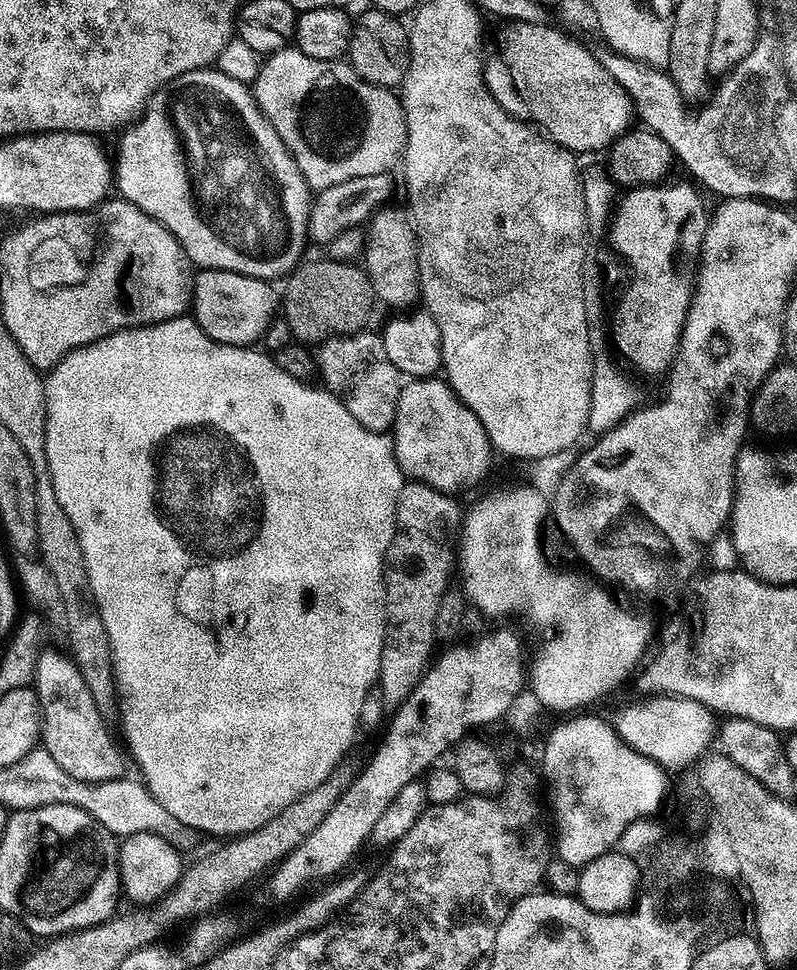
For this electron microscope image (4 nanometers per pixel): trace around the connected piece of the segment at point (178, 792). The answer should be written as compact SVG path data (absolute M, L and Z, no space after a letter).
M183 315L183 316L178 316L178 317L176 317L176 319L175 319L175 320L167 320L167 321L166 321L166 322L162 322L162 323L161 323L161 324L146 324L146 325L144 325L144 327L142 327L142 328L124 328L124 329L123 329L123 330L121 330L121 331L120 331L120 332L111 332L111 333L110 333L110 334L109 334L109 336L104 336L104 337L103 337L103 338L102 338L102 339L100 339L100 340L95 340L95 341L94 341L94 343L92 343L92 344L84 344L84 345L82 345L82 346L81 346L81 348L76 348L76 349L74 349L74 351L73 351L73 352L68 352L68 353L67 353L67 354L65 354L65 356L63 356L63 357L61 357L61 359L60 359L60 360L59 360L59 361L57 361L57 363L56 363L56 364L55 364L55 365L53 365L53 367L52 367L52 368L51 368L51 369L50 369L50 371L49 371L49 372L48 372L48 373L47 373L47 376L46 376L46 379L45 379L45 380L44 380L44 410L45 410L45 412L46 412L46 460L47 460L47 462L48 462L48 463L49 463L49 470L50 470L50 478L51 478L51 479L52 479L52 480L53 480L53 486L54 486L54 494L56 494L56 495L57 495L57 498L58 498L58 502L60 502L60 503L61 503L61 506L62 506L62 510L64 510L64 511L65 511L65 512L66 512L66 516L67 516L67 518L69 518L69 520L70 520L70 522L71 522L71 523L72 523L72 524L73 524L73 530L74 530L74 531L76 531L76 534L77 534L77 538L78 538L78 542L79 542L79 543L80 543L80 544L81 544L81 552L82 552L82 558L83 558L83 559L84 559L84 562L85 562L85 570L86 570L86 574L87 574L87 575L88 575L88 580L89 580L89 588L90 588L90 590L91 590L91 591L92 591L92 594L93 594L93 601L94 601L94 602L95 602L95 604L96 604L96 606L97 606L97 610L98 610L98 614L100 614L100 615L101 615L101 618L102 618L102 623L103 623L103 625L104 625L104 626L105 626L105 628L106 628L106 635L107 635L107 637L108 637L108 638L109 638L109 652L110 652L110 654L111 654L111 655L112 655L112 668L113 668L113 674L114 674L114 676L115 676L115 679L116 679L116 693L117 693L117 695L118 695L118 696L119 696L119 721L118 721L118 724L119 724L119 727L121 727L121 726L122 726L122 727L124 727L124 740L125 740L125 742L126 742L126 743L128 743L128 748L129 748L129 750L130 750L130 751L132 751L132 756L133 756L133 758L134 758L134 759L136 759L136 764L137 764L137 766L138 766L138 767L140 767L140 772L141 772L141 774L142 774L142 775L144 775L144 776L142 776L142 775L140 775L140 776L141 776L141 777L142 777L142 780L143 780L143 783L144 783L144 784L145 784L145 785L146 785L146 787L147 787L147 789L148 789L148 790L149 790L149 792L151 792L151 793L152 793L152 796L153 796L153 797L154 797L154 799L157 799L157 800L158 800L158 802L160 802L160 803L161 803L161 804L162 804L162 806L164 806L164 807L165 807L165 808L166 808L166 810L170 810L170 812L171 812L171 814L174 814L174 816L175 816L175 817L176 817L176 818L178 818L178 820L179 820L179 821L180 821L180 822L184 822L184 823L186 823L186 824L187 824L187 826L194 826L194 827L196 827L196 828L197 828L197 829L198 829L198 830L200 830L200 831L201 831L201 832L202 832L202 833L205 833L205 834L209 834L209 835L210 835L210 836L211 836L211 834L212 834L212 835L214 835L214 836L220 836L220 837L219 837L219 838L235 838L235 837L238 837L238 836L242 836L242 835L244 835L244 833L245 833L245 832L253 832L253 831L254 831L254 830L258 830L258 826L262 826L262 825L263 825L263 824L265 824L265 823L266 823L266 822L270 822L270 818L274 818L274 814L278 814L278 813L279 813L279 812L280 812L280 811L282 811L282 810L283 810L283 809L284 809L284 808L285 808L285 807L286 807L286 806L290 806L290 802L294 802L294 801L295 801L295 800L296 800L296 799L297 799L297 798L299 798L299 796L301 796L301 795L302 795L302 794L306 794L306 793L307 793L307 792L309 792L309 791L310 791L310 790L314 790L314 786L318 786L318 782L322 782L322 781L323 781L323 780L324 780L324 779L325 779L325 778L326 778L326 777L328 777L328 776L329 776L329 775L330 775L330 773L331 773L331 772L333 772L333 771L334 771L334 770L335 770L335 769L336 769L336 765L337 765L337 764L339 764L339 763L341 763L341 761L343 761L343 760L344 760L344 759L345 759L345 756L344 756L344 754L345 754L345 753L346 753L346 752L347 752L347 750L348 750L348 747L350 747L350 746L351 746L351 744L352 744L352 743L354 743L354 742L355 742L355 740L356 740L356 732L357 732L357 733L358 733L358 729L359 729L359 728L360 728L360 711L361 711L361 710L362 710L362 702L363 702L363 701L364 701L364 699L365 699L365 697L367 697L367 696L368 696L368 695L369 695L369 694L370 694L370 691L371 691L371 690L372 690L372 689L373 689L373 686L374 686L374 685L375 685L375 684L376 684L376 683L377 683L377 681L379 681L379 678L380 678L380 659L381 659L381 658L382 658L382 642L383 642L383 641L384 641L384 581L383 581L383 579L384 579L384 555L385 555L385 554L386 554L386 550L387 550L387 549L388 549L388 547L389 547L389 546L390 546L390 542L391 542L391 541L392 541L392 539L393 539L393 538L394 538L394 534L395 534L395 533L396 533L396 507L397 507L397 506L398 506L398 494L399 494L399 493L400 493L400 491L401 491L401 490L402 490L402 486L403 486L403 485L404 485L404 483L405 483L405 482L406 482L406 477L405 477L405 475L404 475L404 471L402 471L402 470L401 470L401 469L400 469L400 467L399 467L399 466L398 466L398 462L397 462L397 461L396 461L396 451L394 451L394 449L392 449L392 437L391 437L391 435L388 435L388 434L385 434L385 433L383 433L383 432L371 432L371 431L370 431L370 430L366 430L366 429L365 429L365 428L364 428L364 427L363 427L363 426L361 426L361 424L360 424L360 423L358 423L358 422L357 422L357 421L356 421L356 419L355 419L355 418L354 418L354 414L350 414L350 410L346 410L346 406L345 406L345 405L344 405L344 403L343 403L343 402L341 402L341 400L340 400L340 399L338 399L338 398L337 398L337 396L335 396L335 395L334 395L334 394L333 394L333 393L331 393L331 392L329 392L329 391L327 391L327 390L325 390L325 389L324 389L324 388L323 388L323 387L320 387L320 386L313 386L313 385L312 385L312 384L303 384L303 383L302 383L302 382L298 382L298 381L297 381L297 380L295 380L295 379L294 379L294 378L290 378L290 374L286 374L286 370L282 370L282 369L281 369L281 368L280 368L280 367L278 367L278 365L277 365L277 364L276 364L276 361L275 361L275 359L273 359L273 357L272 357L272 356L271 356L271 355L269 355L269 353L267 353L267 352L265 352L265 351L263 351L263 350L257 350L257 352L255 352L255 351L256 351L256 350L257 350L257 349L256 349L256 348L255 348L255 347L252 347L252 346L241 346L241 345L239 345L239 344L223 344L223 343L222 343L222 342L218 342L218 341L217 341L217 340L215 340L215 339L214 339L214 338L210 338L210 337L209 337L209 336L208 336L208 335L207 335L207 334L205 334L205 333L204 333L204 332L203 332L203 331L202 331L202 330L201 330L201 329L200 329L200 327L198 327L198 325L197 325L197 324L196 324L196 321L195 321L195 319L192 319L192 318L189 318L189 317L188 317L188 316L187 316L187 315Z

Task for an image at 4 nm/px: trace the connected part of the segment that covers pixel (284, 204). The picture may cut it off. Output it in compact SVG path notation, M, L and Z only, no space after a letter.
M212 66L187 72L159 88L144 107L143 116L124 134L125 136L120 140L120 153L114 156L115 187L118 192L120 188L119 195L123 199L138 206L138 210L142 210L147 216L154 218L162 226L166 226L166 230L170 230L170 234L174 234L174 238L188 256L189 264L200 270L217 268L227 272L246 274L259 280L276 282L276 279L279 281L281 278L287 277L288 273L301 263L302 257L305 255L305 253L303 254L304 247L309 247L310 244L308 219L312 210L314 192L309 188L306 178L302 178L302 170L298 170L294 158L288 152L288 147L282 142L282 138L278 138L274 126L270 126L270 122L257 106L253 89L249 85L234 82L234 78L226 78L226 74L216 71Z

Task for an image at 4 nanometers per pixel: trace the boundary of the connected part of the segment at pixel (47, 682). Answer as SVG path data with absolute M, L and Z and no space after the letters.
M45 647L38 658L34 691L40 703L42 747L71 778L84 783L104 783L121 775L120 754L98 716L78 666L67 651Z

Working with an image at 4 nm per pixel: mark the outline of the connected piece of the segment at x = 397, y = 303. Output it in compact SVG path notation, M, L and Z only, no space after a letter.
M385 206L366 224L362 267L368 275L375 299L396 310L408 310L420 300L420 271L416 253L416 230L405 209Z

